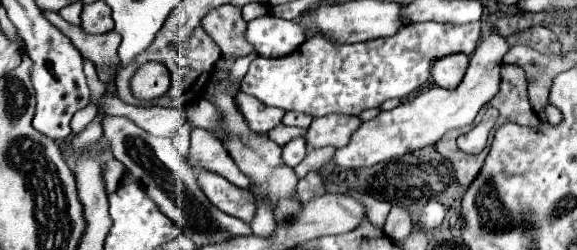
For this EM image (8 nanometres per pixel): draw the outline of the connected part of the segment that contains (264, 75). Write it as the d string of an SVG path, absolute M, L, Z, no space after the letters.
M483 20L471 22L471 24L439 24L439 22L417 22L401 28L395 36L387 38L377 38L377 40L367 40L367 42L357 42L357 44L333 44L325 36L315 36L311 40L305 40L293 54L285 58L263 58L257 56L249 72L243 78L243 92L255 96L267 106L283 108L283 110L297 110L297 112L307 112L313 118L317 116L327 116L331 112L337 114L359 114L361 110L367 108L377 108L381 106L387 98L405 98L413 90L421 88L431 74L431 64L447 54L453 52L465 52L471 54L479 42L481 36L481 25Z

